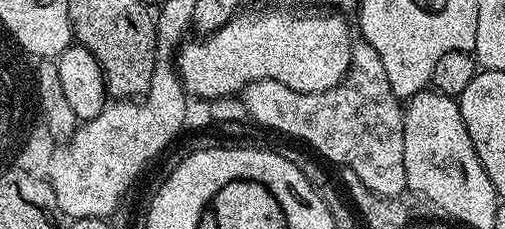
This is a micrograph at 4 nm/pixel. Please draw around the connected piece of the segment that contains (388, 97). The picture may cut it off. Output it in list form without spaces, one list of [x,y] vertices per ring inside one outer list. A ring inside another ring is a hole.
[[[360,40],[353,45],[348,74],[326,92],[303,94],[278,80],[267,78],[245,86],[242,99],[251,121],[256,121],[260,126],[269,126],[280,134],[289,134],[305,142],[300,143],[305,147],[313,146],[321,159],[329,158],[337,162],[337,167],[354,172],[358,180],[362,180],[362,184],[366,184],[366,188],[375,194],[395,198],[405,193],[408,181],[402,156],[402,102],[391,90],[381,57],[368,42]]]

